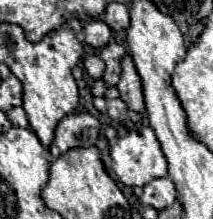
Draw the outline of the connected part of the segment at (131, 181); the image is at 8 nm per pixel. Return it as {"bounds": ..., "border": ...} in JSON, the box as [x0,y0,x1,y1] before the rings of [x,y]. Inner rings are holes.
{"bounds":[109,126,167,186],"border":[[[149,126],[129,130],[109,150],[111,172],[125,186],[145,186],[153,178],[167,176],[167,160]]]}

